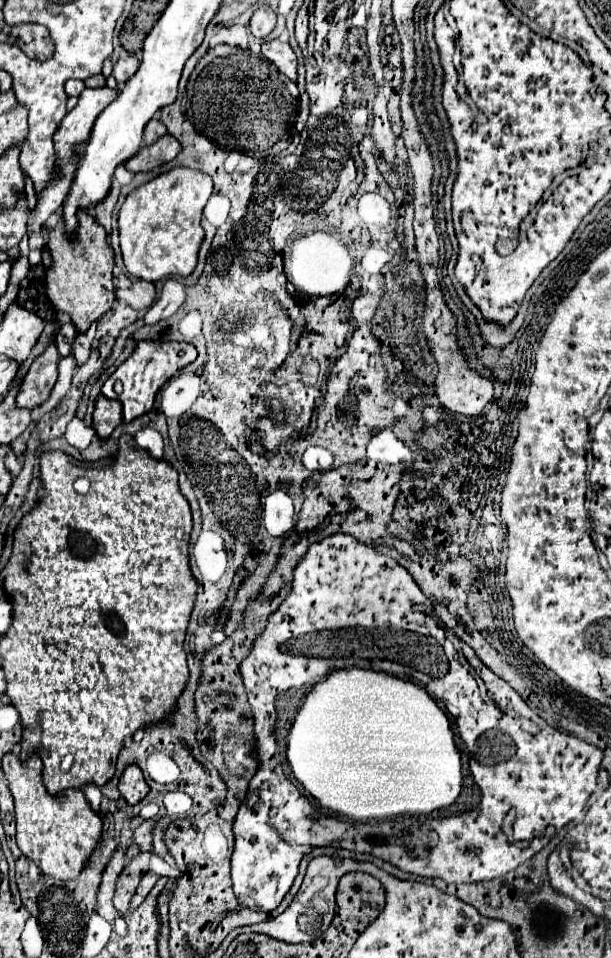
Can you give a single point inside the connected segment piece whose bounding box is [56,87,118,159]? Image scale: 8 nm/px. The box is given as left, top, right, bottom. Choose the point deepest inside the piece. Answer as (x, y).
(76, 128)

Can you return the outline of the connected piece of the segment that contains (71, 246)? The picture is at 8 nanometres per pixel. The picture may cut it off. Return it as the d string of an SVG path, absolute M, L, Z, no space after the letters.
M78 215L78 235L74 239L66 239L58 227L50 229L46 249L52 255L52 269L46 271L46 293L54 307L66 315L70 315L74 327L80 333L86 333L94 321L104 317L114 301L114 251L106 241L106 231L98 225L90 215Z

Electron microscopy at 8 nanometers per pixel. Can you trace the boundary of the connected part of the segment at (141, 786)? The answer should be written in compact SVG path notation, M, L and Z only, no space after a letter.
M138 765L126 767L126 771L124 771L124 775L122 775L120 783L118 783L118 789L120 789L120 793L122 793L122 797L126 799L128 805L140 803L150 791Z

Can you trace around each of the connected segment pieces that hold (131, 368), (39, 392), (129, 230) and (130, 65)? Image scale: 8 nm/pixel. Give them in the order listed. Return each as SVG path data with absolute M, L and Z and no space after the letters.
M142 341L134 349L134 353L112 373L114 381L122 381L124 393L118 395L124 409L124 423L134 421L140 415L146 415L156 399L160 387L172 379L174 373L184 369L196 359L196 349L190 343L158 343L158 341Z
M52 337L46 351L32 361L32 365L24 377L24 383L20 385L18 407L34 409L48 399L48 395L56 383L56 377L58 377L58 361L60 361L60 353L58 353L56 341Z
M188 167L170 169L168 173L162 173L160 177L134 189L118 213L120 247L128 273L150 283L164 277L192 275L204 241L200 217L210 195L210 175Z
M122 53L122 55L120 55L118 63L114 65L114 73L112 73L112 75L116 77L116 81L118 81L120 87L138 71L138 65L140 65L138 57L134 57L134 55L130 55L130 53Z

